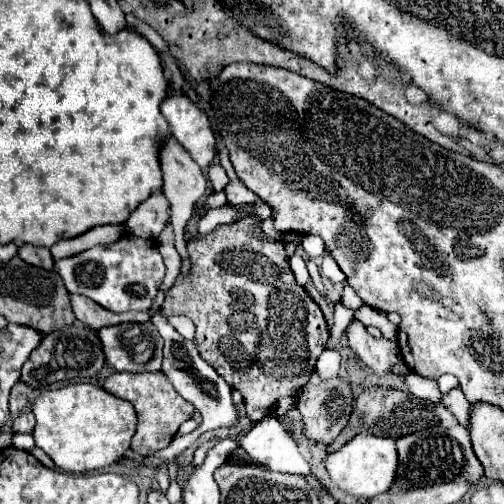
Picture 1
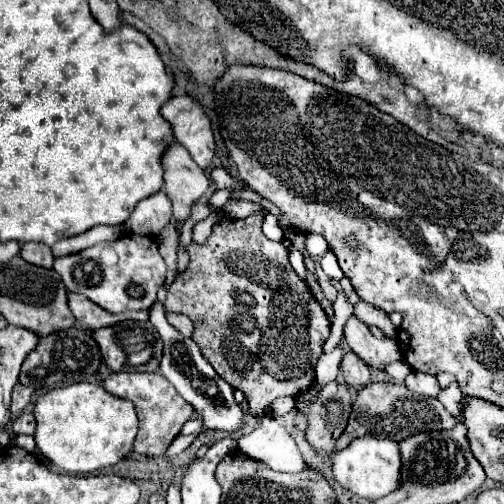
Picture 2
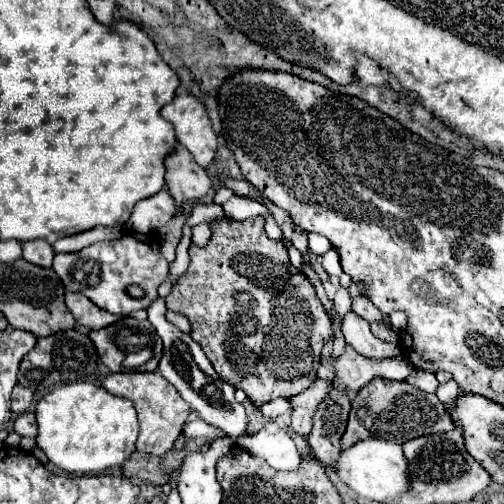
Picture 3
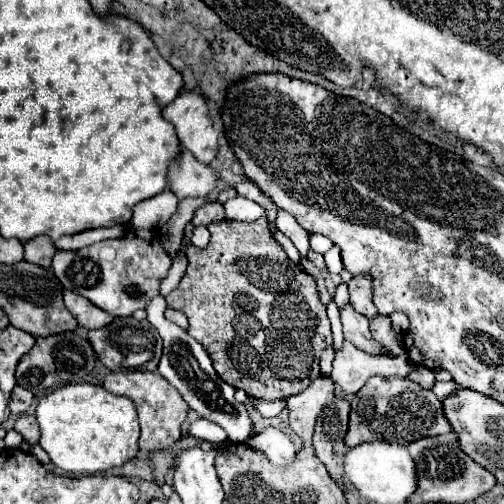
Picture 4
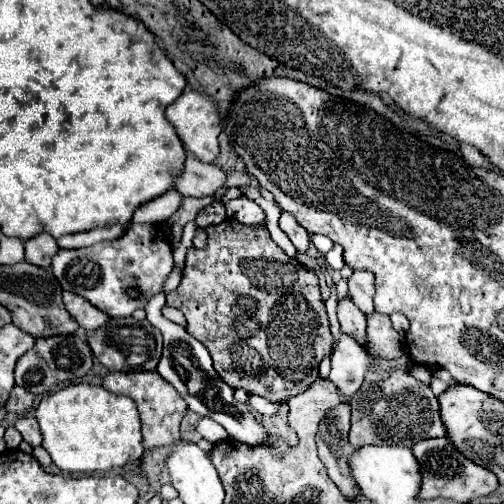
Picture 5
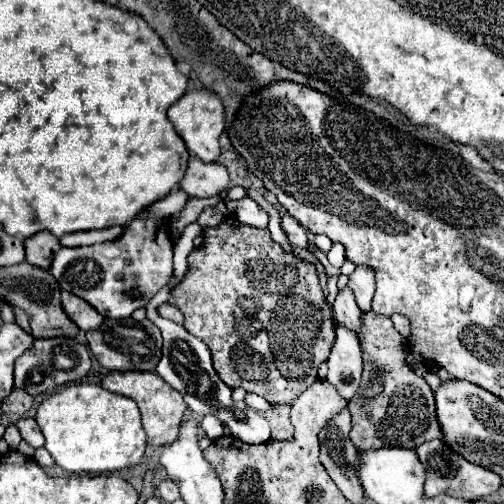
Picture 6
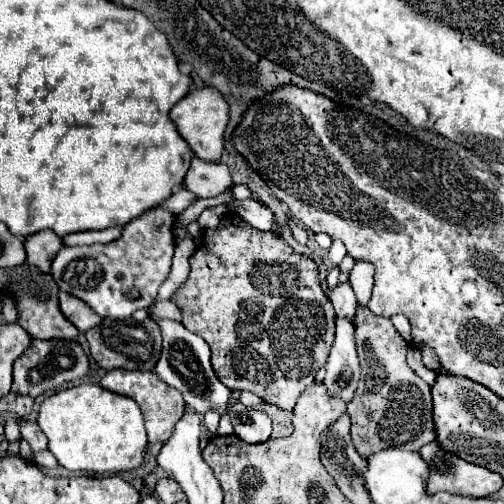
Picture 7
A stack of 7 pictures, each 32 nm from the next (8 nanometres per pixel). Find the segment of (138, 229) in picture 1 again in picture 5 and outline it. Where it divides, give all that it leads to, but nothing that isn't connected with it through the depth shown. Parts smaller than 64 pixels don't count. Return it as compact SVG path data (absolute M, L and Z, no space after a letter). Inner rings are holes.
M168 190L160 198L150 200L146 204L142 204L140 208L136 208L132 222L138 222L138 224L164 224L180 208L180 202L182 202L182 196L176 194L174 190Z

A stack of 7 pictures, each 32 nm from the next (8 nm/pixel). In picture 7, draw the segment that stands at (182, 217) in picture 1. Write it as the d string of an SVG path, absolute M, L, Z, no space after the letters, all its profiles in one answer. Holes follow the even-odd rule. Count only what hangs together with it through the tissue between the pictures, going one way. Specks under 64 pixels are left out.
M194 156L182 186L200 198L210 198L226 192L232 186L232 178L226 164L212 164Z

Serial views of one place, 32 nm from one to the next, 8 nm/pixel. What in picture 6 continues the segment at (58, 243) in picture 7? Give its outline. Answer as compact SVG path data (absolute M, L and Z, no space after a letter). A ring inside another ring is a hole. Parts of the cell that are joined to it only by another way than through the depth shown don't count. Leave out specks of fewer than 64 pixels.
M38 232L36 236L32 236L24 242L24 248L26 248L28 264L48 270L52 256L60 250L60 242L56 236L50 236L50 232Z

